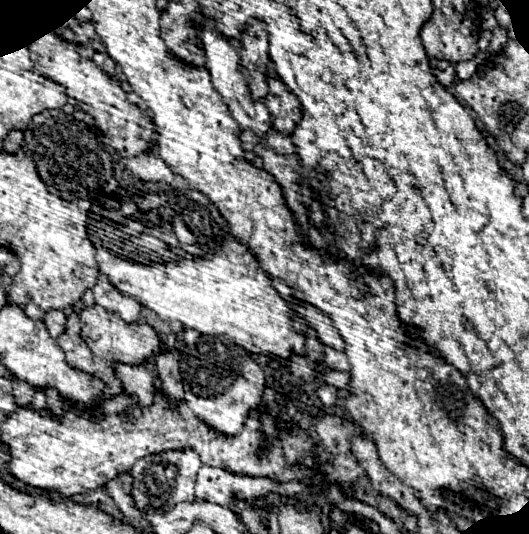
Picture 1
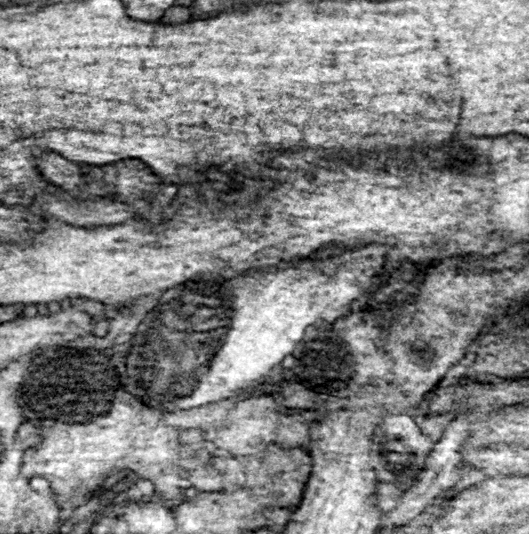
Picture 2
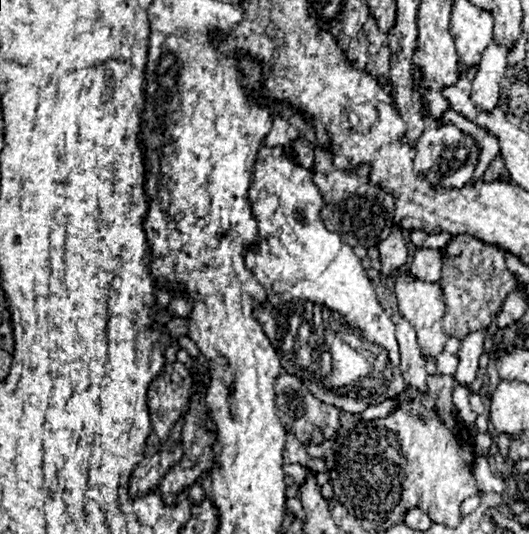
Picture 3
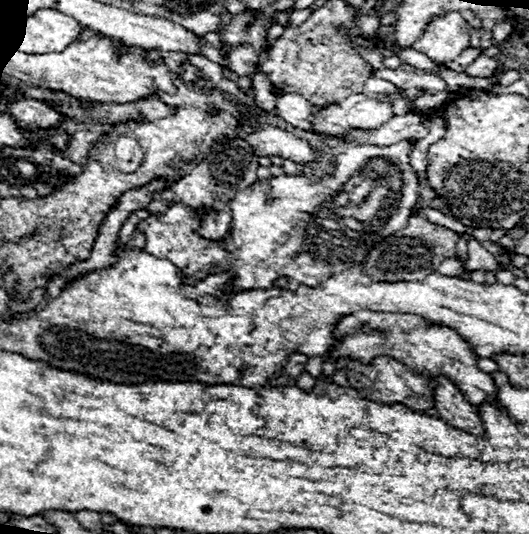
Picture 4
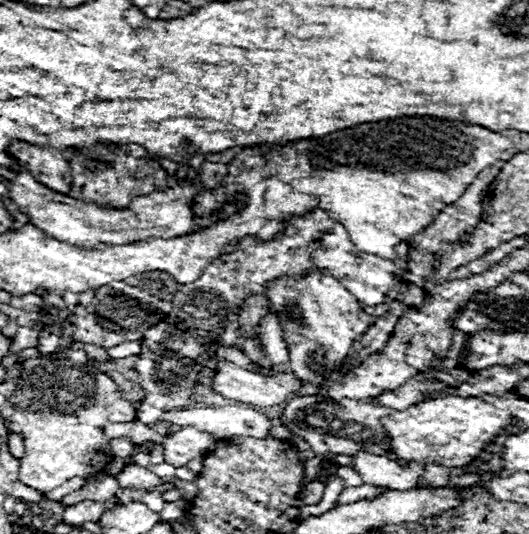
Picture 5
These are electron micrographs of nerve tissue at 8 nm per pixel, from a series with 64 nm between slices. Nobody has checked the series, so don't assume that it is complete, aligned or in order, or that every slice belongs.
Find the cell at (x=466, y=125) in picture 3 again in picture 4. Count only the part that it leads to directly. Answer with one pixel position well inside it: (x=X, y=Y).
(x=213, y=53)

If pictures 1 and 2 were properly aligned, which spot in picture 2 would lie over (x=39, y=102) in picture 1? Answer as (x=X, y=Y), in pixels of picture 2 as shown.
(x=13, y=389)

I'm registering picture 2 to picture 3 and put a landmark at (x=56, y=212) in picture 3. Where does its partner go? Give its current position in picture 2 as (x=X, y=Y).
(x=305, y=55)

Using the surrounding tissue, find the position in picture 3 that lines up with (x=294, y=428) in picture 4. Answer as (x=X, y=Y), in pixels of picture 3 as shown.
(x=109, y=318)

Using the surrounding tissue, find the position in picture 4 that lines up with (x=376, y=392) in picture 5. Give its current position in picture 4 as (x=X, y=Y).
(x=180, y=122)

